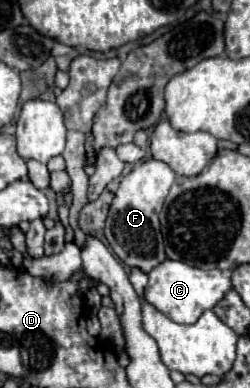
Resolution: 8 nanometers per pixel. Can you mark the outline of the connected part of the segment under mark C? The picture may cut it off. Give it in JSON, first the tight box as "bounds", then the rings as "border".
{"bounds":[144,260,232,324],"border":[[[176,260],[162,262],[148,274],[148,278],[150,282],[144,290],[144,298],[178,324],[194,324],[202,312],[212,310],[226,296],[226,292],[232,290],[232,280],[222,270],[200,270]]]}

